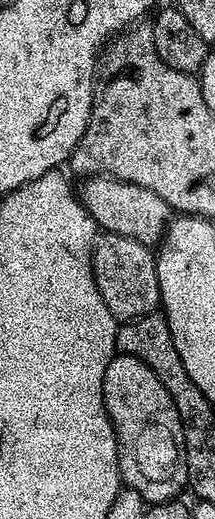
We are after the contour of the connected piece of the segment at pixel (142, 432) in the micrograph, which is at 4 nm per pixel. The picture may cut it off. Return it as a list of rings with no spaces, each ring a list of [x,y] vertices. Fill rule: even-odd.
[[[118,353],[108,363],[108,371],[104,371],[104,395],[106,413],[114,424],[114,434],[118,440],[118,469],[122,473],[123,482],[135,489],[147,503],[173,501],[178,492],[187,488],[185,431],[172,395],[156,377],[156,372],[144,363],[141,356],[133,357],[127,353]]]

